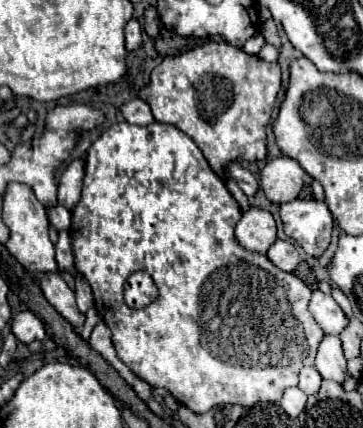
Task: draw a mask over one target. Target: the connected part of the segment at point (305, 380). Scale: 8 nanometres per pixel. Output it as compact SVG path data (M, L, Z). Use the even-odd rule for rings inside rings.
M304 367L304 369L300 371L300 383L298 383L298 387L300 387L306 395L318 393L320 385L322 385L322 377L320 377L320 373L318 373L314 367Z

